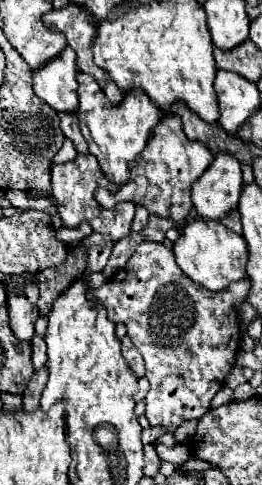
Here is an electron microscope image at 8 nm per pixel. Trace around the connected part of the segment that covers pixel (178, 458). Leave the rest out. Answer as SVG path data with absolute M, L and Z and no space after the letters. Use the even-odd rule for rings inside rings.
M156 442L156 452L162 460L172 462L176 468L182 466L188 458L190 458L190 450L186 444L174 444L174 446L166 446L162 442Z

